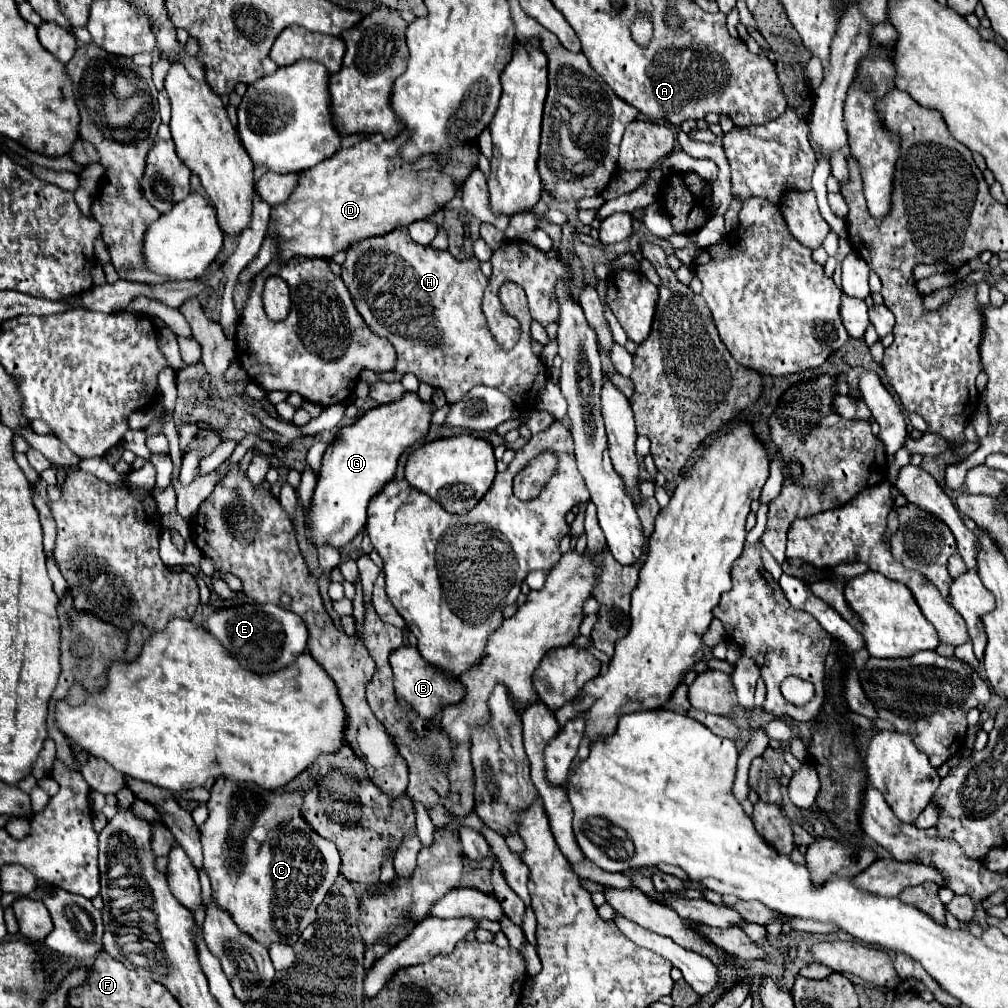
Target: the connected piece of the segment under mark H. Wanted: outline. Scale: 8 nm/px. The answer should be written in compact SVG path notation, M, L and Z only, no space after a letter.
M403 226L385 236L375 236L353 244L347 250L347 260L343 264L341 278L351 292L357 312L363 316L371 332L381 338L387 338L397 352L397 362L391 372L363 370L359 374L359 378L367 380L369 384L377 380L389 380L389 382L401 380L403 374L411 372L421 382L427 382L433 388L441 388L449 404L455 404L457 400L461 400L463 394L467 394L473 386L483 384L483 386L501 390L505 396L513 400L519 396L515 402L521 406L525 406L521 402L523 398L527 398L525 402L529 404L535 402L537 394L543 390L543 384L547 384L547 366L531 350L531 334L529 334L531 314L527 308L527 298L523 288L515 282L503 282L503 286L499 288L499 298L503 306L507 306L509 316L517 318L521 324L519 342L511 350L503 350L495 340L495 336L491 334L491 330L487 328L487 318L483 316L481 302L483 302L483 290L489 284L489 278L481 272L479 260L475 256L469 260L457 260L447 250L421 246L409 238L407 228Z

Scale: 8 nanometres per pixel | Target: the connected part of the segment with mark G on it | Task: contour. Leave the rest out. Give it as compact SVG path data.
M407 392L399 402L377 406L365 412L355 424L339 430L323 456L309 510L303 514L317 548L343 548L365 528L369 500L393 480L399 456L427 436L429 422L431 404L425 404L417 394Z

